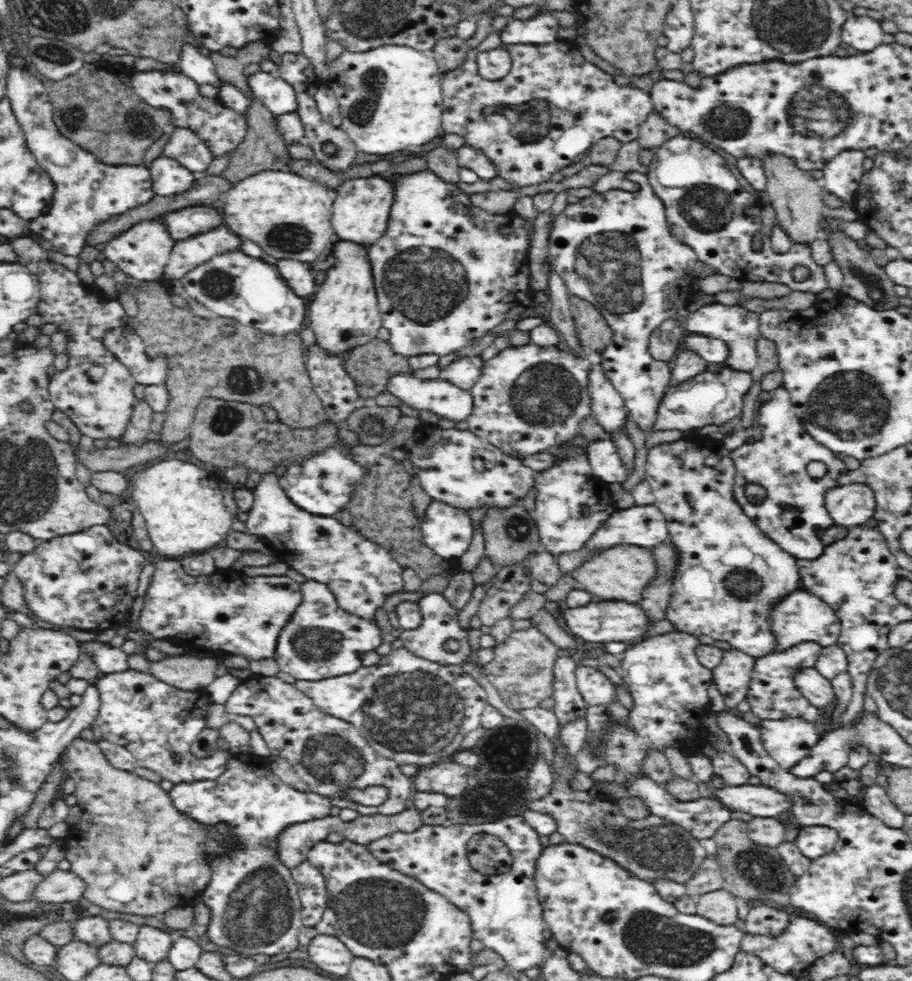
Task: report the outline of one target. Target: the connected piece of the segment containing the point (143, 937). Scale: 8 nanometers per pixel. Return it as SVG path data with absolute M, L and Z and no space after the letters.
M143 925L139 928L138 938L133 945L138 957L155 964L168 960L173 944L174 940L168 932Z

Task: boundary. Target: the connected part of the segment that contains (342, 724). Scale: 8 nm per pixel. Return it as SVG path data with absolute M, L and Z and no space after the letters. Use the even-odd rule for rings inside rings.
M254 674L241 682L223 705L225 708L224 712L229 717L248 716L248 718L252 718L256 725L256 730L262 735L271 754L286 758L298 776L308 784L309 790L314 794L329 798L334 807L338 806L340 809L349 808L364 816L397 815L411 808L411 798L414 794L412 784L410 784L412 780L408 776L404 776L400 766L394 760L378 758L379 755L376 754L376 750L364 739L353 724L322 712L320 707L312 702L312 699L298 691L293 684L286 683L276 676L266 677L261 674ZM370 786L382 786L382 788L388 790L388 800L386 799L384 804L376 806L376 810L368 810L368 806L348 800L346 794L342 793L347 788L364 790L364 788L370 788Z

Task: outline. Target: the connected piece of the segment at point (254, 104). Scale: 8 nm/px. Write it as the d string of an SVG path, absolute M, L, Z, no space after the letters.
M253 94L252 98L248 98L248 100L250 104L246 113L244 113L247 125L244 138L233 150L232 161L228 168L223 171L226 179L230 179L230 181L240 181L265 170L288 172L288 165L286 164L292 159L287 152L286 145L278 137L276 127L274 127L275 116L270 113L270 110L261 103L256 95Z

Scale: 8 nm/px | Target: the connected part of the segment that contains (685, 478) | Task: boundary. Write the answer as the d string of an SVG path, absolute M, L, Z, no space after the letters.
M703 437L700 440L686 442L684 439L674 441L673 443L663 443L650 449L647 452L647 460L645 464L645 480L650 485L655 496L655 505L661 510L667 521L667 530L670 536L670 544L675 550L677 556L677 564L675 572L672 575L672 595L668 602L666 610L664 610L664 619L668 620L676 631L688 633L694 636L710 636L714 640L722 640L722 642L729 642L732 647L738 648L752 654L752 656L762 658L768 656L770 653L776 652L779 647L778 637L773 631L773 612L790 594L800 592L803 590L803 583L801 580L801 570L798 566L799 562L790 556L788 552L784 552L778 544L765 536L754 524L754 522L744 516L740 507L736 505L734 497L732 497L732 486L734 484L736 469L733 460L729 456L730 450L723 446L722 438L720 437Z

